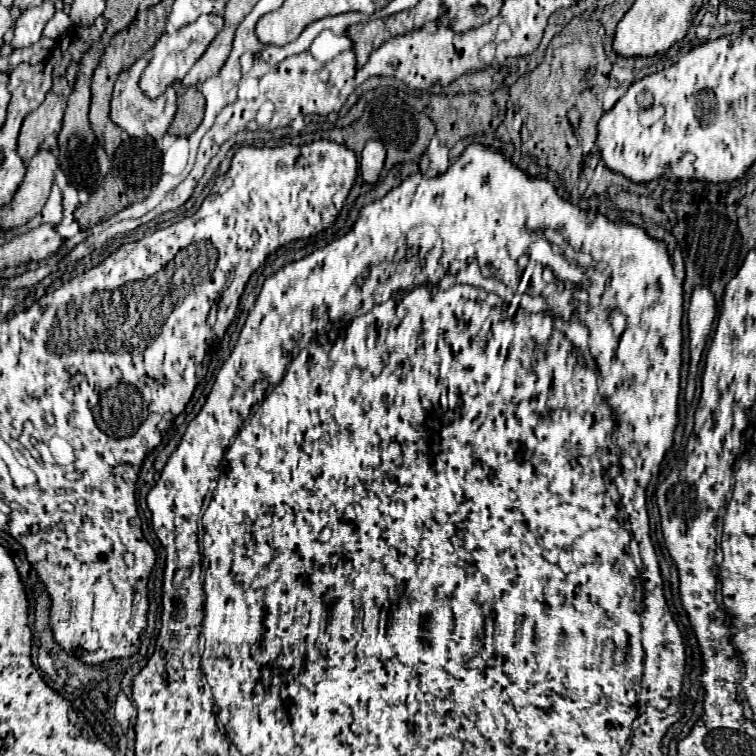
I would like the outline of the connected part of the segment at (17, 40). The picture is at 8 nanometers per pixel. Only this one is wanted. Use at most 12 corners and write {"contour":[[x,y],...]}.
{"contour":[[50,2],[24,10],[14,24],[12,48],[38,42],[54,14]]}

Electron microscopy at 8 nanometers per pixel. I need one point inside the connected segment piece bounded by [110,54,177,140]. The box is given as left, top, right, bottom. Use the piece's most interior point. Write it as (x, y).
(131, 110)

